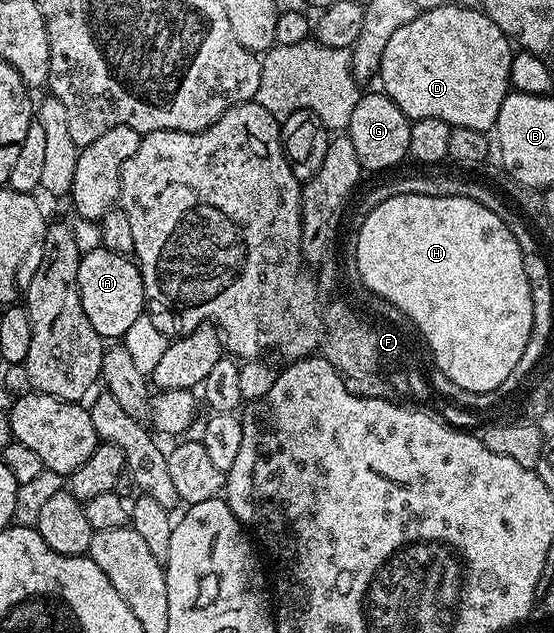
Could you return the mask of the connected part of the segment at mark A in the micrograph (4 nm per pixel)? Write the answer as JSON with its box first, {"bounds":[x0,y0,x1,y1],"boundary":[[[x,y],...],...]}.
{"bounds":[78,245,148,340],"boundary":[[[102,245],[83,253],[78,287],[80,304],[84,304],[84,316],[88,316],[92,328],[96,328],[96,332],[104,340],[125,339],[128,328],[132,328],[132,324],[143,317],[148,306],[137,261],[133,257],[109,251]]]}

